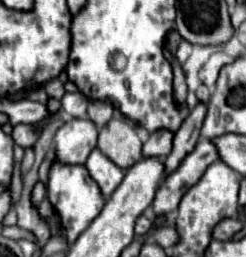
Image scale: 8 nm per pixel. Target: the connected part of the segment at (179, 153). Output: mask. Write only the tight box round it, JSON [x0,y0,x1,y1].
[164,102,206,174]

